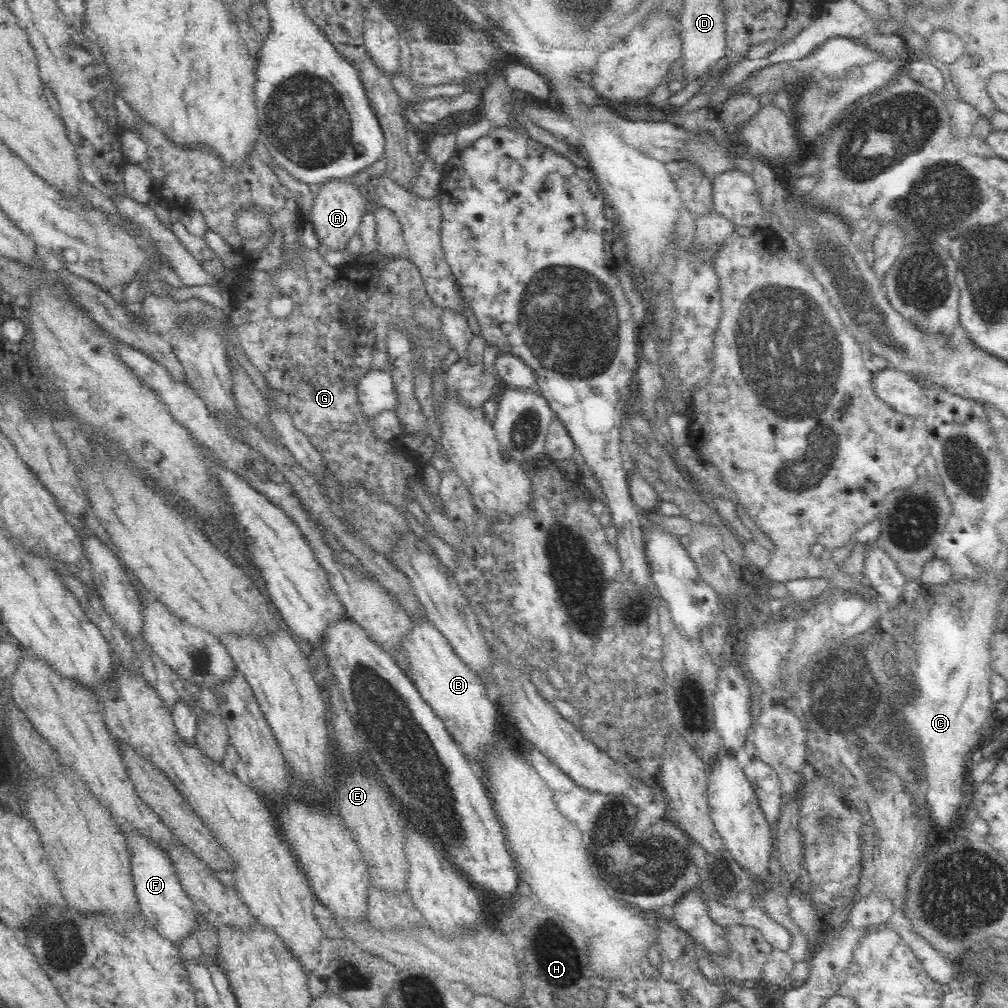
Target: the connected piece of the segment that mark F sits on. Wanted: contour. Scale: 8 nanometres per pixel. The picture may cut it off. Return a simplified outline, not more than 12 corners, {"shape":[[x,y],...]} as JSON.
{"shape":[[120,825],[140,912],[177,942],[196,907],[156,838]]}

